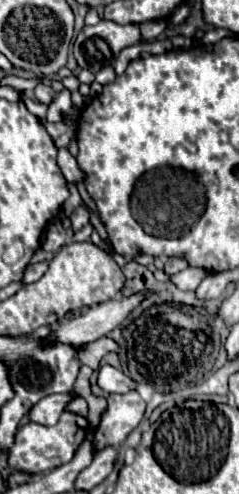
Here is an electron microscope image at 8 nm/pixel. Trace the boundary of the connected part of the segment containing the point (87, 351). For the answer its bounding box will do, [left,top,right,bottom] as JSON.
[79,336,117,370]

